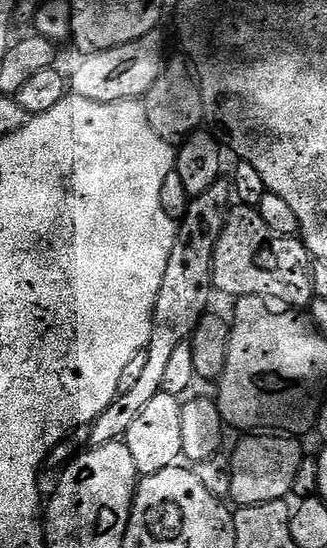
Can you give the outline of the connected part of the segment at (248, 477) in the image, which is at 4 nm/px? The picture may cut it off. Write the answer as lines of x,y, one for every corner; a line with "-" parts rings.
258,433
255,439
246,439
234,451
234,463
232,459
232,478
230,480
229,494
234,495
235,504
251,507
253,503
270,503
274,499
285,500
294,489
294,474
298,471
298,465
304,458
304,452
298,448
294,439
269,439
269,434

